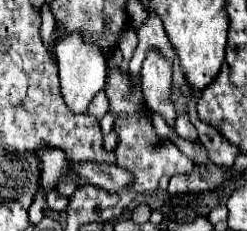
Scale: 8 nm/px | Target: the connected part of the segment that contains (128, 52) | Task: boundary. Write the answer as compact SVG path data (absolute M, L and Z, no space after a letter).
M134 28L126 30L119 40L117 48L121 51L124 58L119 67L122 72L127 71L128 58L132 57L134 49L137 47L138 37L136 31Z

